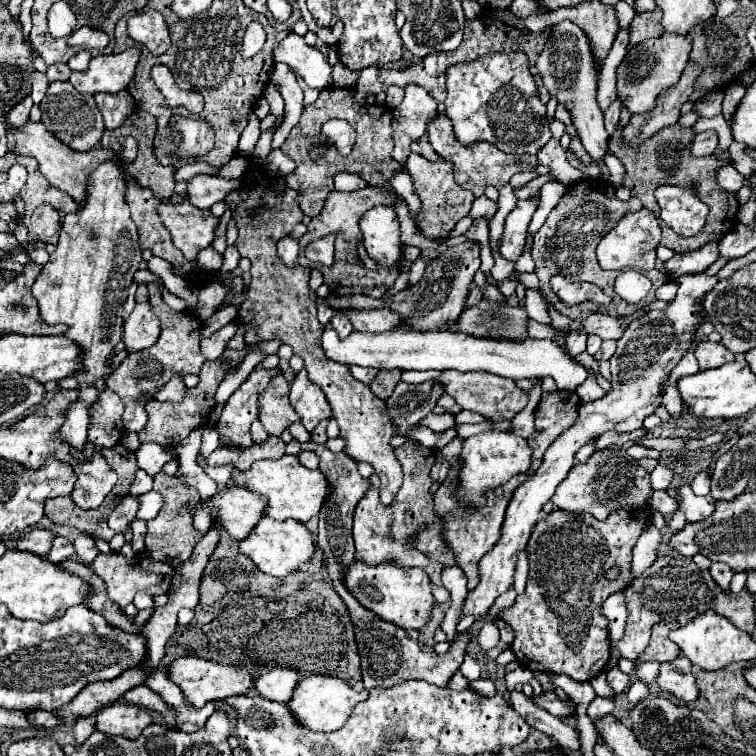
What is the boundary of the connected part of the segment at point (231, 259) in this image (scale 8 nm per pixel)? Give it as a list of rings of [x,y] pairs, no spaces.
[[[228,246],[226,252],[224,252],[224,264],[222,264],[220,272],[224,274],[224,272],[232,272],[232,270],[236,270],[236,268],[238,268],[238,262],[240,262],[240,254],[238,254],[236,246]]]

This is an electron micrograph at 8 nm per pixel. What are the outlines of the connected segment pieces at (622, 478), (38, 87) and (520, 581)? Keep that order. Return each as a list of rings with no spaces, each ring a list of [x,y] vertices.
[[[596,450],[584,464],[574,464],[566,480],[560,482],[552,502],[566,512],[588,512],[596,520],[604,520],[612,510],[624,506],[646,506],[652,494],[648,472],[626,454],[626,450]]]
[[[34,72],[34,76],[32,76],[32,100],[34,100],[34,104],[40,104],[42,102],[42,98],[46,96],[46,90],[48,90],[48,78],[44,76],[44,74],[40,74],[40,72]]]
[[[522,550],[518,554],[518,562],[516,562],[516,572],[514,572],[514,588],[518,594],[524,592],[526,586],[526,578],[528,578],[528,552]]]

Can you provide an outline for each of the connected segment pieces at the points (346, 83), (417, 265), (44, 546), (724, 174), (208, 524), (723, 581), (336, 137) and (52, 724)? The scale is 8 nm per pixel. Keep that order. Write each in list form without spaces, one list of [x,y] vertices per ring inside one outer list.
[[[336,64],[336,66],[332,68],[332,82],[342,88],[354,87],[356,78],[358,78],[358,72],[348,70],[344,64]]]
[[[419,256],[417,260],[412,263],[410,268],[410,279],[409,279],[409,283],[411,286],[417,284],[421,280],[426,267],[427,264],[422,259],[421,256]]]
[[[32,530],[16,542],[16,548],[26,550],[26,552],[34,552],[34,554],[46,558],[52,548],[54,538],[56,538],[54,530]]]
[[[726,164],[720,168],[720,174],[716,176],[716,180],[720,182],[720,186],[724,186],[724,190],[728,192],[736,192],[745,183],[745,178],[742,174],[738,174],[738,170],[732,164]]]
[[[208,509],[196,511],[193,518],[193,526],[202,536],[212,527],[212,518]]]
[[[714,562],[714,564],[710,566],[710,574],[712,574],[712,578],[714,578],[720,586],[724,586],[724,590],[728,588],[730,578],[732,578],[732,570],[728,570],[728,566]]]
[[[330,120],[322,126],[322,134],[338,148],[343,156],[347,156],[356,141],[356,132],[347,122],[340,120]]]
[[[32,710],[28,712],[28,722],[32,726],[44,726],[44,728],[56,728],[60,724],[60,718],[54,712],[46,710]]]

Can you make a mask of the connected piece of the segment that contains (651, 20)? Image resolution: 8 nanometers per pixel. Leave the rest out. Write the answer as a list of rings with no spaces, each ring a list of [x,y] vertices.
[[[656,8],[652,14],[640,14],[640,18],[632,20],[632,34],[630,34],[630,44],[640,44],[648,38],[658,38],[660,34],[664,34],[666,30],[660,24],[662,20],[662,10]]]

